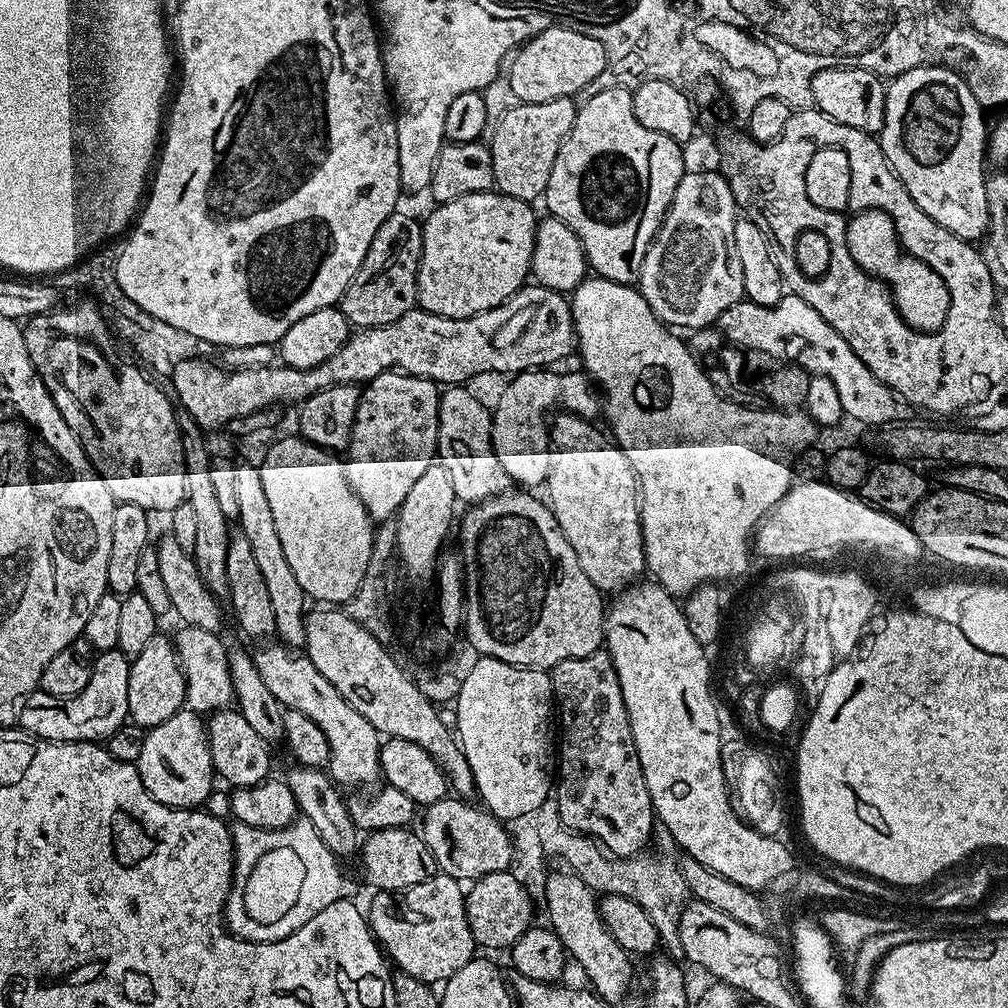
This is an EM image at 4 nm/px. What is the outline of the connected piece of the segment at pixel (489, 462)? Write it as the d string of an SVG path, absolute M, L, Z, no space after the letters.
M448 386L441 391L440 409L438 410L438 442L436 443L439 463L443 464L446 474L450 474L450 482L454 485L457 501L471 506L482 500L489 500L492 496L501 496L509 491L514 482L506 470L502 470L502 462L494 454L492 445L492 413L486 406L482 406L477 398L470 394L466 386Z

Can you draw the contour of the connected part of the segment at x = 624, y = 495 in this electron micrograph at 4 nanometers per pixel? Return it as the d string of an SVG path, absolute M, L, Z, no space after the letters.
M566 411L551 417L550 444L554 451L548 467L546 503L552 509L566 542L574 546L574 554L578 554L578 566L582 566L586 578L590 578L590 582L594 582L601 593L619 594L635 585L646 572L640 525L640 484L636 481L634 466L630 466L630 458L626 458L619 444L605 433L604 437L592 423L591 419Z

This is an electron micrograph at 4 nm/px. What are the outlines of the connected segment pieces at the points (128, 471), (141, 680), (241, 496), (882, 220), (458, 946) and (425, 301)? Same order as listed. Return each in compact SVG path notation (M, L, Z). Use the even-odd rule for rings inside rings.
M91 303L88 304L80 304L77 308L66 308L66 306L60 306L56 311L48 312L43 316L35 316L32 319L29 319L27 323L23 325L24 329L24 341L26 342L26 350L30 354L30 362L34 362L34 366L36 367L37 374L42 378L42 382L46 386L46 390L52 395L52 401L58 406L58 410L62 414L62 418L68 425L70 426L70 430L80 439L81 444L84 446L84 451L88 453L88 459L92 461L95 469L99 472L100 477L106 482L106 486L110 490L110 494L115 498L115 500L122 504L133 504L134 506L142 506L143 508L148 509L149 513L156 514L156 512L164 512L164 514L171 514L173 510L175 510L180 504L185 503L186 500L186 474L184 473L184 451L182 450L182 442L180 441L180 428L175 424L175 412L172 409L171 402L167 400L165 394L162 394L158 388L152 384L151 379L146 375L143 376L142 373L139 372L138 369L135 368L132 364L123 364L120 360L115 360L112 357L112 352L107 348L108 344L108 328L110 332L110 324L103 320L100 317L101 309L99 307L93 306Z
M164 634L150 638L142 654L130 660L130 687L126 693L128 720L145 730L158 726L185 707L186 694L187 681L180 668L173 641L164 637Z
M254 463L236 464L234 467L235 484L238 501L237 525L239 531L253 551L257 560L258 570L265 579L266 590L273 604L275 628L279 643L289 650L300 650L306 645L306 597L302 586L298 586L298 578L294 578L294 570L290 570L290 562L286 562L282 542L279 541L278 530L275 529L274 514L271 513L270 502L267 501L266 492L262 487L262 478L259 467Z
M867 208L853 213L844 226L846 232L847 250L856 265L865 273L882 280L889 287L892 298L900 316L910 327L918 332L938 332L949 316L950 294L941 276L936 274L926 263L915 256L903 252L897 238L897 230L888 212L881 208Z
M437 874L399 894L393 894L391 891L377 891L375 895L372 905L366 908L368 926L376 938L376 943L386 953L387 959L395 967L397 964L396 968L401 973L412 975L424 984L436 986L449 980L455 972L462 970L462 966L466 966L466 962L470 962L477 955L478 945L472 937L464 905L466 892L461 881L455 880L453 876Z
M489 190L487 192L475 192L474 194L466 194L465 196L459 196L458 198L454 198L453 200L446 200L435 205L436 209L433 210L432 213L429 214L428 217L423 217L422 227L424 229L424 233L422 234L422 258L420 259L420 269L418 270L418 294L416 295L419 307L433 312L436 315L442 315L446 318L452 319L464 319L467 316L476 315L479 312L490 310L492 307L498 307L500 303L506 302L508 298L515 294L515 292L523 287L526 284L526 281L529 279L530 273L532 271L532 255L534 254L534 238L536 237L536 225L538 223L538 215L536 216L536 212L531 203L527 200L519 200L518 198L510 198L509 196L501 194L496 190Z

